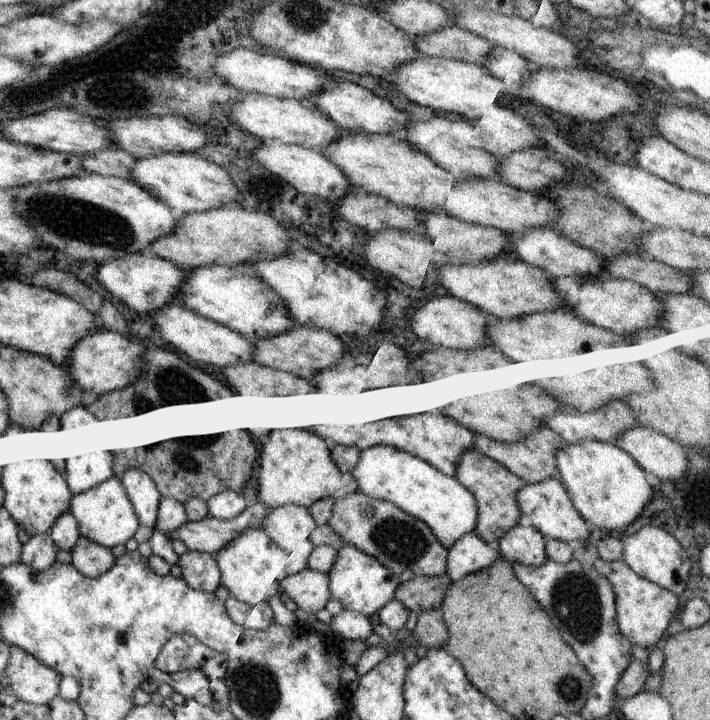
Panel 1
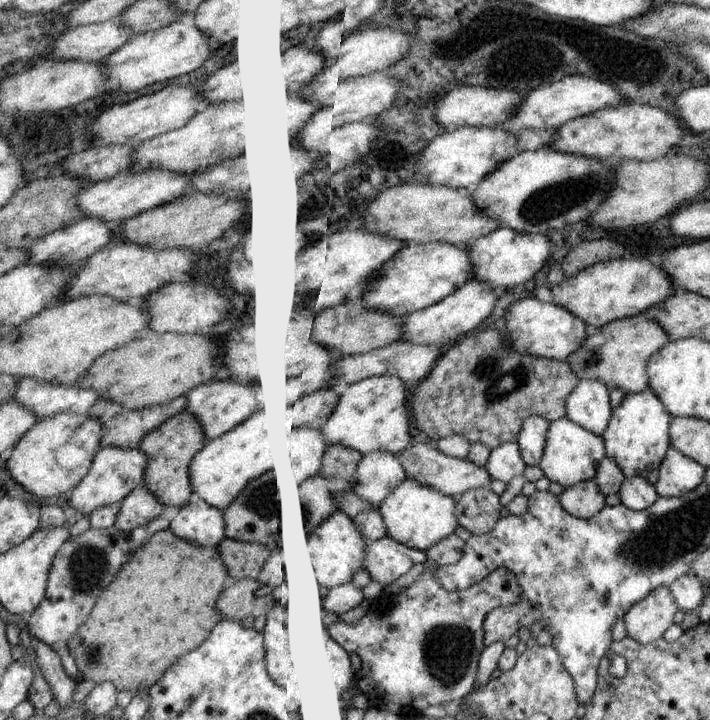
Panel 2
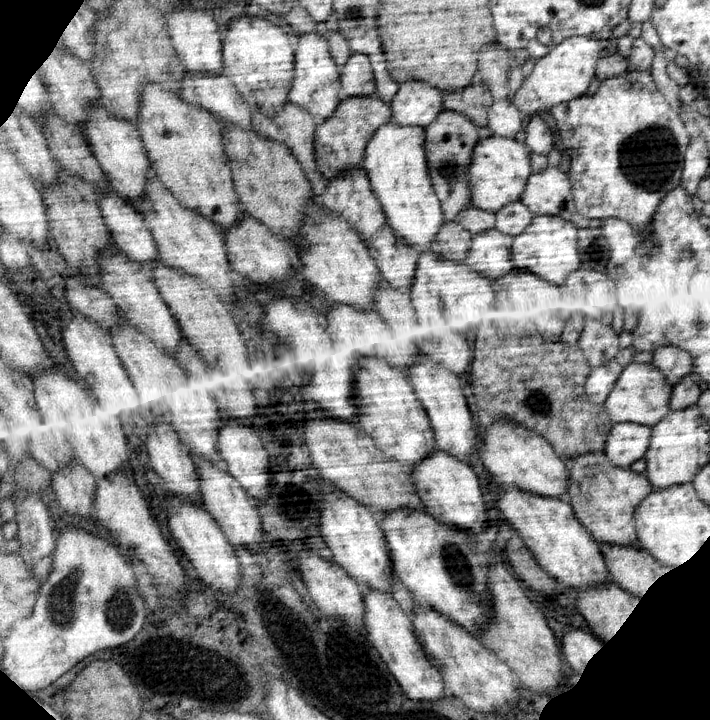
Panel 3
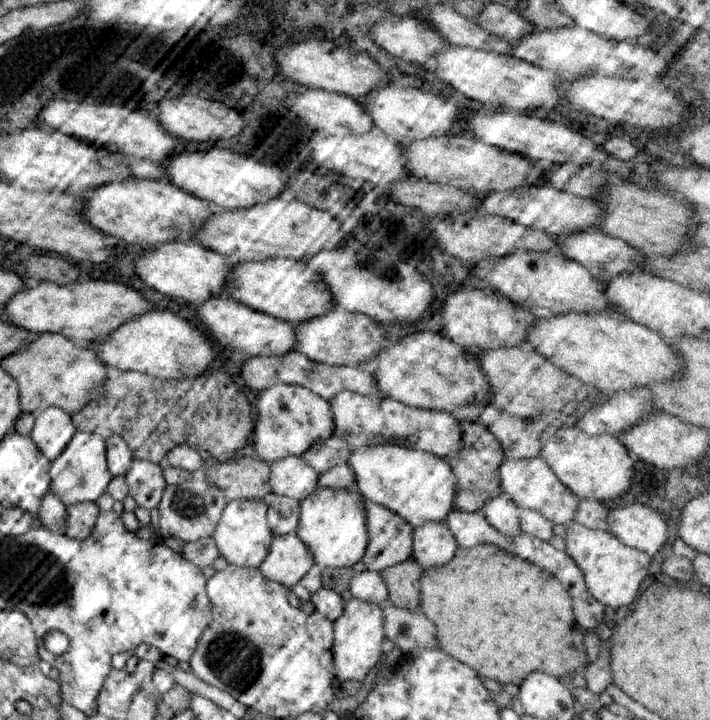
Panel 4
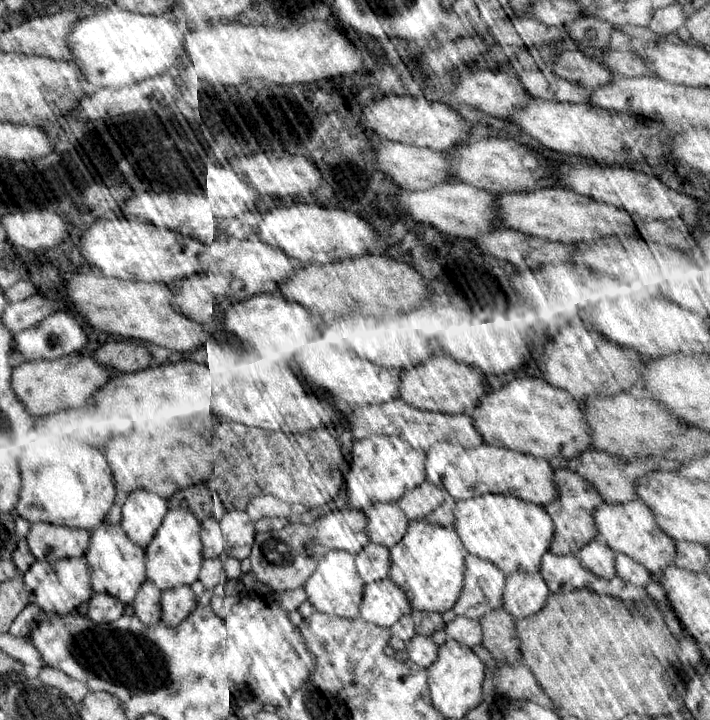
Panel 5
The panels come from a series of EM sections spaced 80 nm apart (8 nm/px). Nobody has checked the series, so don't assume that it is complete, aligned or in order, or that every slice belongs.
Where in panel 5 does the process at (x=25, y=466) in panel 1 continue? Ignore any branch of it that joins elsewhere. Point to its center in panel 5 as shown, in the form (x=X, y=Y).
(x=118, y=566)

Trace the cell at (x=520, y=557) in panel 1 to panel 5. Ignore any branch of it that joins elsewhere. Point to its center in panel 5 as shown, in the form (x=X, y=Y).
(x=598, y=558)

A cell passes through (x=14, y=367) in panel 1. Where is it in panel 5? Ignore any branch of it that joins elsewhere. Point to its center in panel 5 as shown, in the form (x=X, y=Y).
(x=162, y=457)

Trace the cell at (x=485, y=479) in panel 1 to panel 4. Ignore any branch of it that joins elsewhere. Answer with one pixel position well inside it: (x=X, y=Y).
(x=477, y=465)

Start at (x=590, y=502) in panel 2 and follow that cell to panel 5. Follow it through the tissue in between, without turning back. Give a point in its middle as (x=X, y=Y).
(x=179, y=603)

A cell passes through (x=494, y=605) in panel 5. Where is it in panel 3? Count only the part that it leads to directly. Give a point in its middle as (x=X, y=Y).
(x=449, y=137)

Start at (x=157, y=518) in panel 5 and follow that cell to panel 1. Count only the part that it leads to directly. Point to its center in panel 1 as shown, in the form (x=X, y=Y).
(x=88, y=463)

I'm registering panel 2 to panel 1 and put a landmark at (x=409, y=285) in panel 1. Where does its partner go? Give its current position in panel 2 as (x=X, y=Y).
(x=224, y=237)

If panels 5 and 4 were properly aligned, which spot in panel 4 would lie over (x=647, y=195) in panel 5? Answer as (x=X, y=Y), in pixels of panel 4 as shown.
(x=582, y=152)

